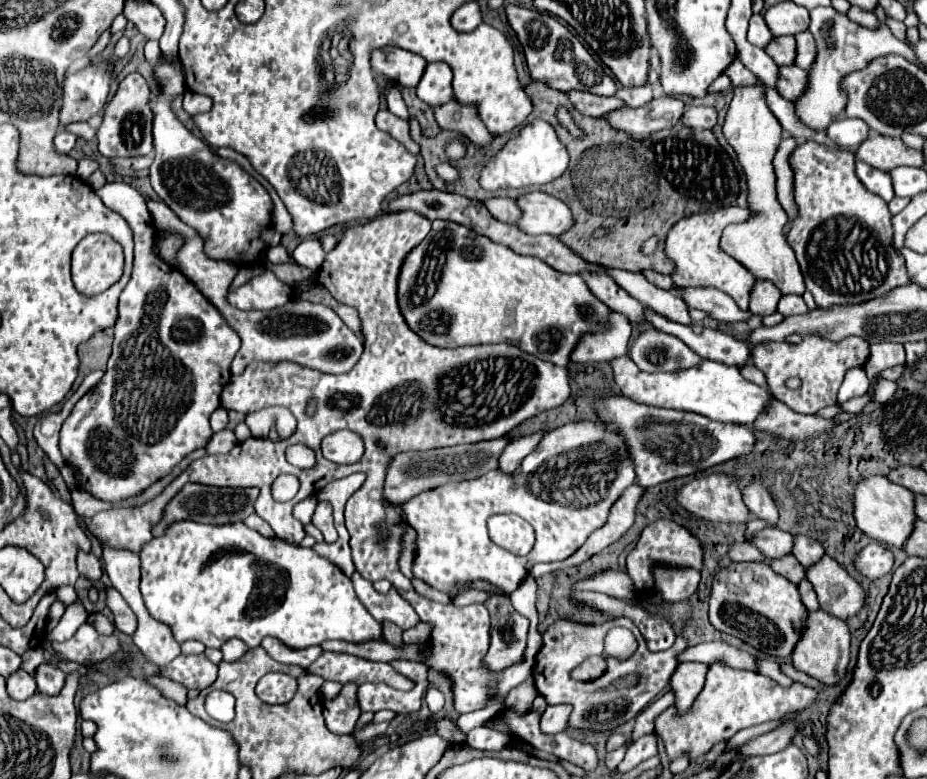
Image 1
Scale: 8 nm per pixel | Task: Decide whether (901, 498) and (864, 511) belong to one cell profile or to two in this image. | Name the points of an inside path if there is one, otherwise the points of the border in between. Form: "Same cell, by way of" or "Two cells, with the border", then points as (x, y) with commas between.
Same cell, by way of (885, 510)

